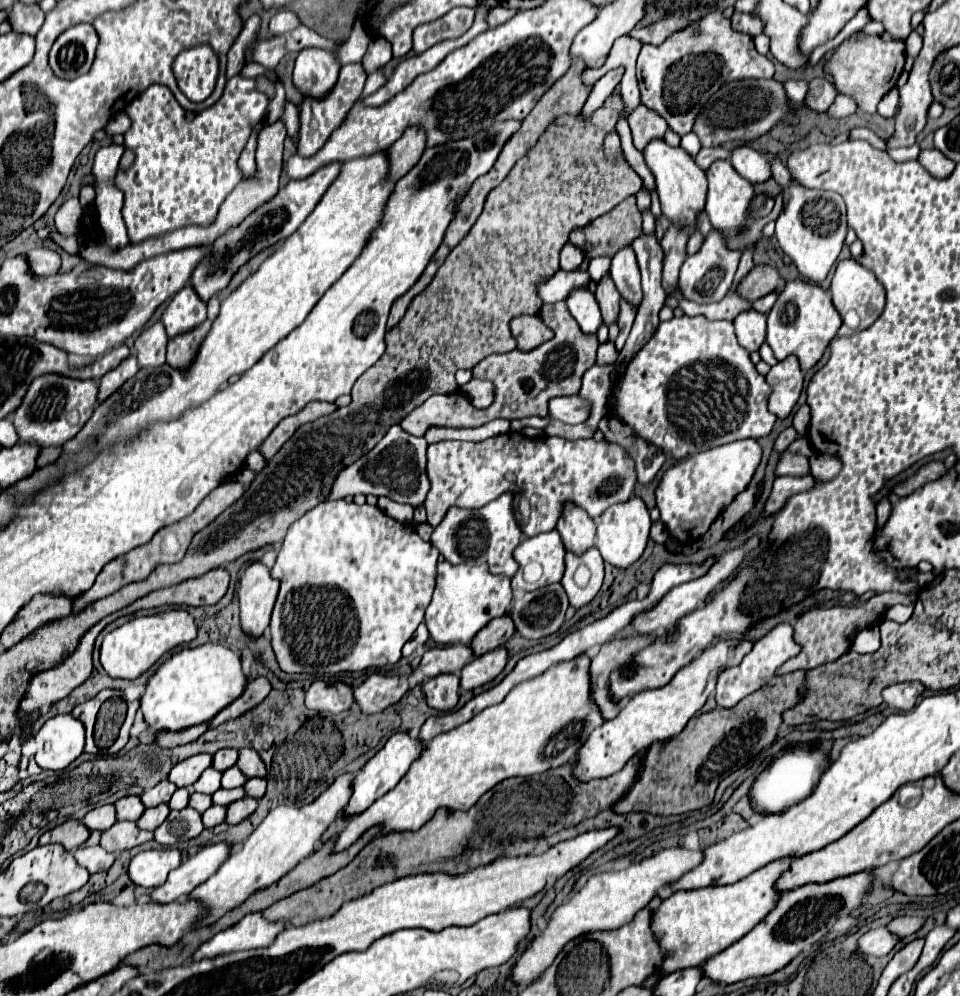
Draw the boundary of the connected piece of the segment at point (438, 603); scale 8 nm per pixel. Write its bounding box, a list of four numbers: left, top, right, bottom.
[425,562,511,644]

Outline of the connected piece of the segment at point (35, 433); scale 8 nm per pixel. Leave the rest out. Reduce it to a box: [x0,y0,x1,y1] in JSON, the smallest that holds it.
[13,374,99,446]

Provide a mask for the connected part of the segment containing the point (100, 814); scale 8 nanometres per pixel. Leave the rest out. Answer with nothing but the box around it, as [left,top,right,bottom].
[83,806,117,832]

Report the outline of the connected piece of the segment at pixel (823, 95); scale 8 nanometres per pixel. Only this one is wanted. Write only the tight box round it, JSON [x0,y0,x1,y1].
[805,78,837,114]

